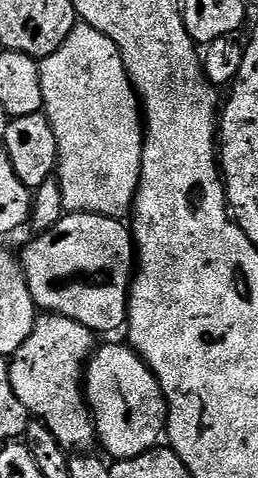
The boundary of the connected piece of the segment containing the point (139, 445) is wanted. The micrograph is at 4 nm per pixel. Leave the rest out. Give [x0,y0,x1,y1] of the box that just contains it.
[86,343,168,461]

